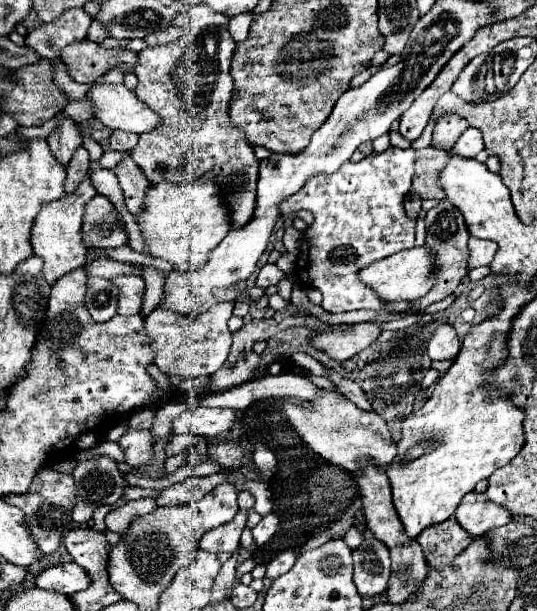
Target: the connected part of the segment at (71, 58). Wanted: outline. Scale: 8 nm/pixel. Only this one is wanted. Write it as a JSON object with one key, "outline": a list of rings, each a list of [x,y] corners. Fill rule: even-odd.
{"outline":[[[78,41],[62,49],[62,61],[74,81],[92,85],[114,67],[120,67],[122,73],[134,73],[138,53],[124,47],[104,49],[92,41]]]}

